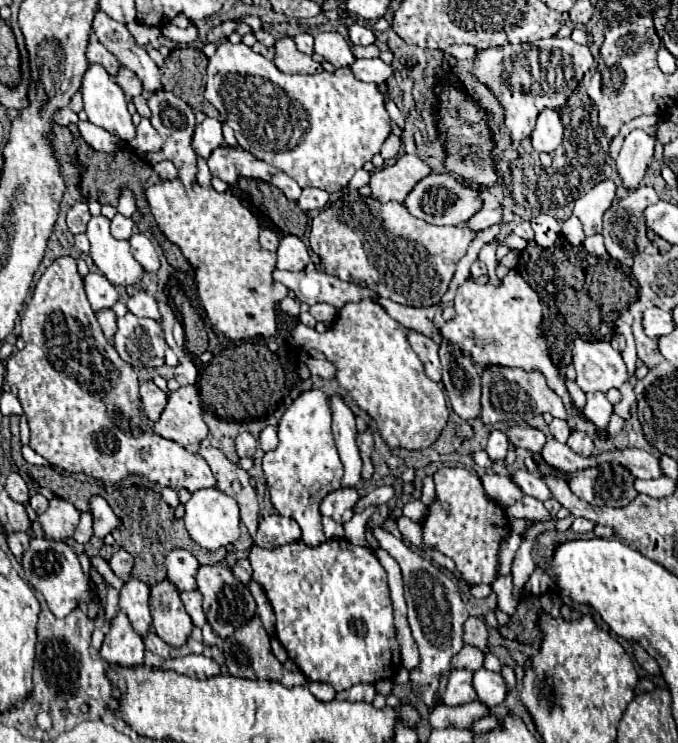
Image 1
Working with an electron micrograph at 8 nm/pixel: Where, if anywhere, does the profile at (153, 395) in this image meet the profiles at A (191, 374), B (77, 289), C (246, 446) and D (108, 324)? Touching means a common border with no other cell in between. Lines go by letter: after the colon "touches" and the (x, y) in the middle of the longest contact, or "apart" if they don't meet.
A: apart
B: touches (141, 406)
C: apart
D: apart

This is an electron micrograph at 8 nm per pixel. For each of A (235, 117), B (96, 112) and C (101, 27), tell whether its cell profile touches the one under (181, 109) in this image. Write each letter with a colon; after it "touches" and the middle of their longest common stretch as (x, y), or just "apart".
A: apart
B: apart
C: touches (155, 92)

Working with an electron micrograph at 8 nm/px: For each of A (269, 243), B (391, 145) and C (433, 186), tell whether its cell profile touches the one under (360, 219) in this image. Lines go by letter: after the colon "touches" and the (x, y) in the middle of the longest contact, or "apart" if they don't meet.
A: apart
B: apart
C: touches (427, 221)

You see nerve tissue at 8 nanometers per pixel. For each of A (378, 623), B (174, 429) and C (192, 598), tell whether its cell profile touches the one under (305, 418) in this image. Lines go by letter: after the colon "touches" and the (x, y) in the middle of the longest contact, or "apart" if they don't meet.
A: touches (311, 545)
B: apart
C: apart

